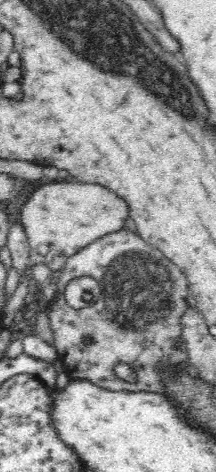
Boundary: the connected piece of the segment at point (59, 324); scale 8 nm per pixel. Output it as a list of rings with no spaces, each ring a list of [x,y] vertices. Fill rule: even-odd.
[[[126,228],[106,233],[81,248],[74,256],[66,260],[57,276],[57,289],[50,303],[49,319],[53,332],[54,348],[59,356],[60,367],[69,377],[88,379],[106,389],[126,389],[132,392],[158,392],[161,394],[161,376],[157,368],[166,361],[188,365],[186,353],[176,351],[174,346],[182,342],[179,318],[186,310],[187,280],[183,272],[160,253],[160,249],[151,247],[136,232]],[[89,276],[99,282],[101,295],[90,306],[72,308],[65,299],[65,286],[75,278]],[[115,364],[128,364],[134,370],[134,380],[124,380],[116,376]]]

